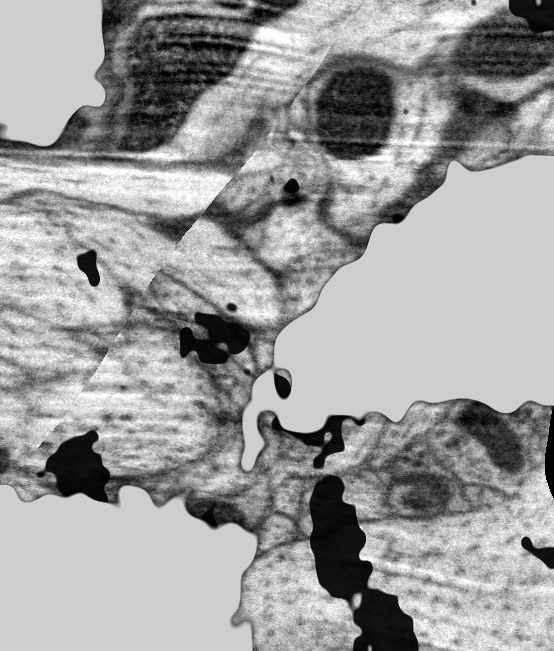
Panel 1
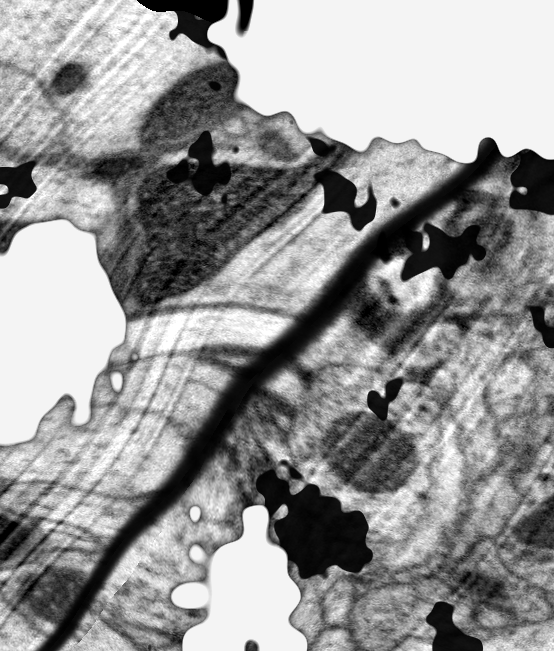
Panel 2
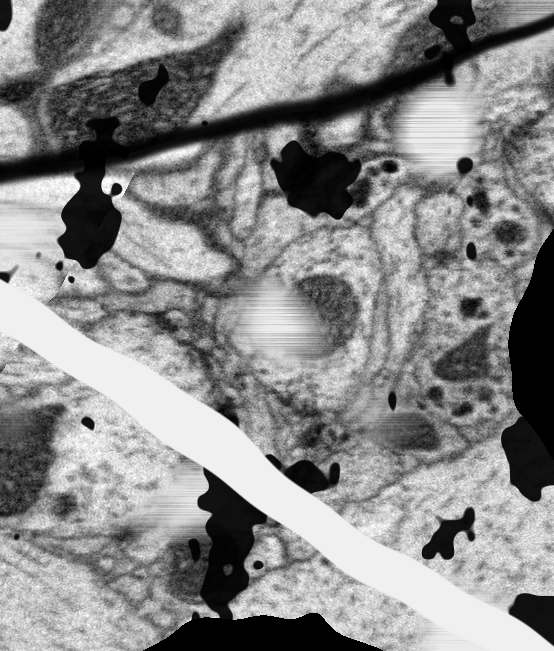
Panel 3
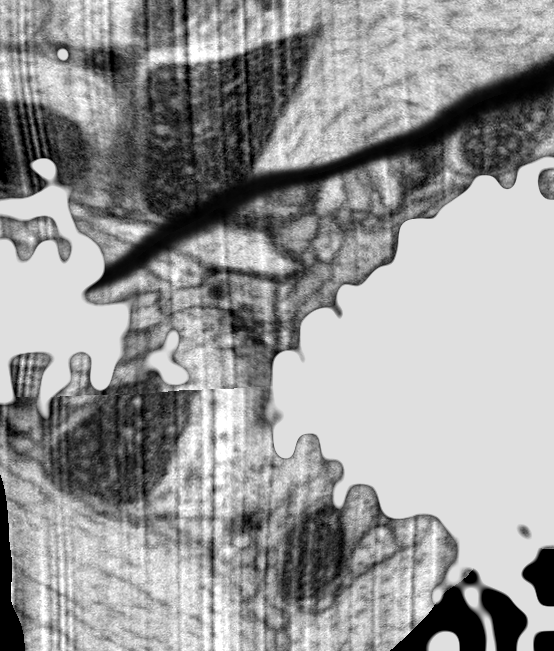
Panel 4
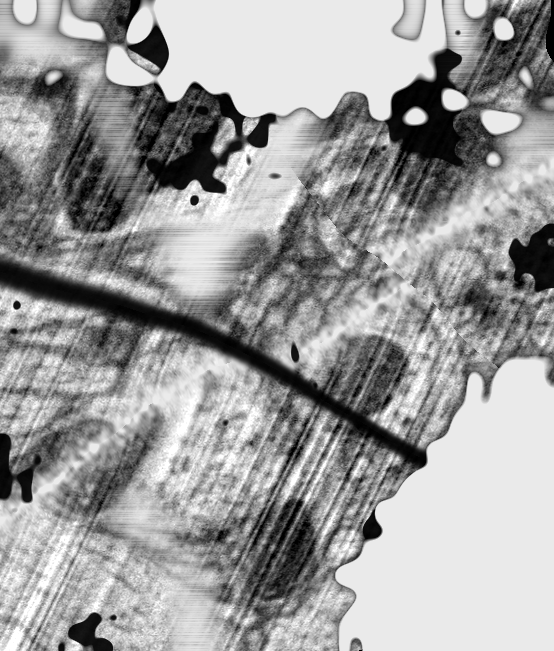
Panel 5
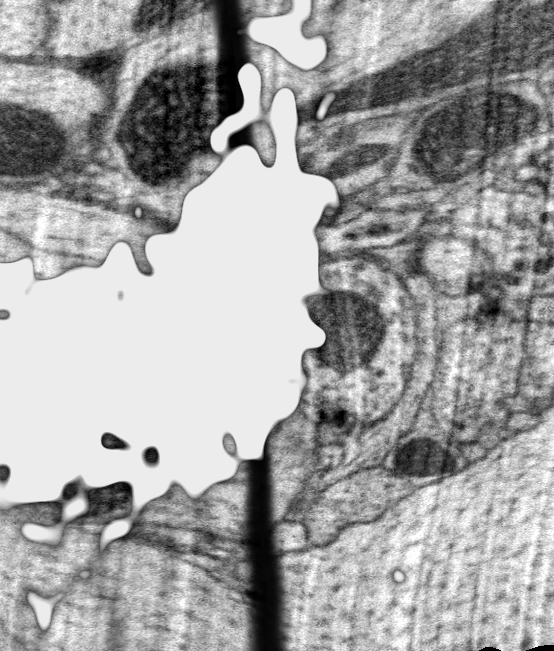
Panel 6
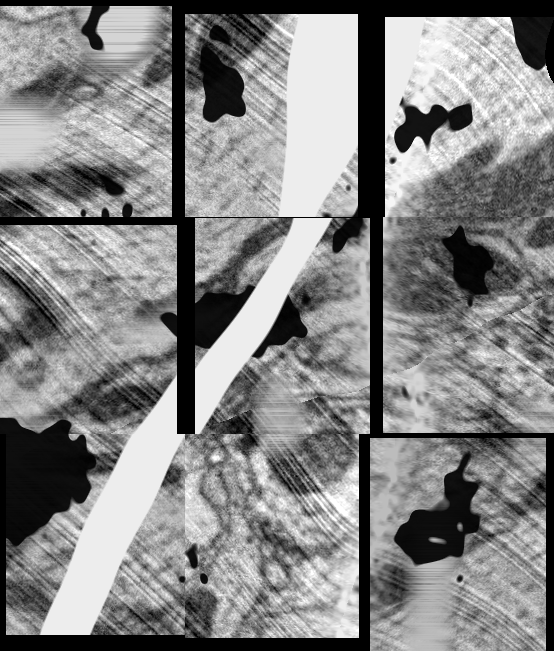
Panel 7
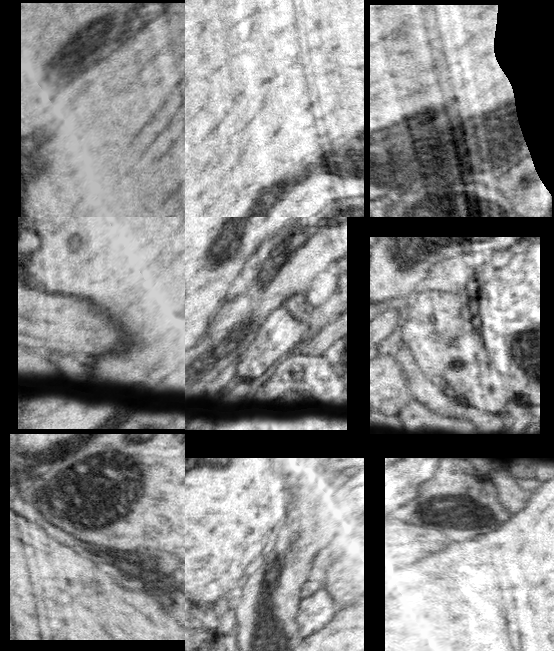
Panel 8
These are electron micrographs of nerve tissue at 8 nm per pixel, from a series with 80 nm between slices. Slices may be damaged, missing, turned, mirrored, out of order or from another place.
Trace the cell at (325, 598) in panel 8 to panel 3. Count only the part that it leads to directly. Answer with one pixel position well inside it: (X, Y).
(269, 555)

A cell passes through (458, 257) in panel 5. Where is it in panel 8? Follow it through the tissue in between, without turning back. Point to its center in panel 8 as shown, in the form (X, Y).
(383, 384)

